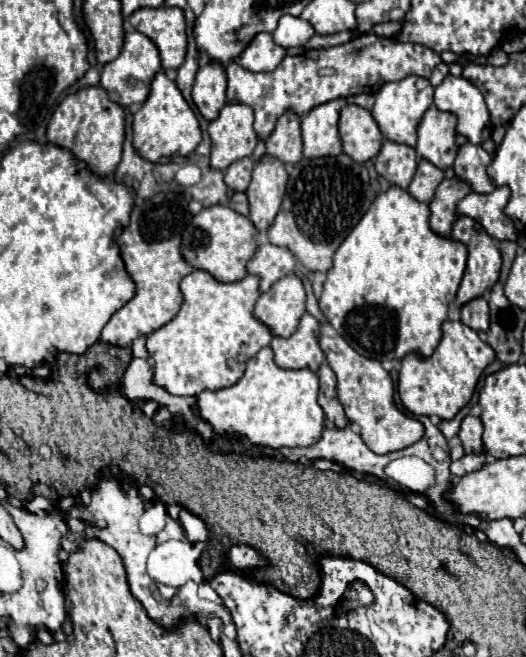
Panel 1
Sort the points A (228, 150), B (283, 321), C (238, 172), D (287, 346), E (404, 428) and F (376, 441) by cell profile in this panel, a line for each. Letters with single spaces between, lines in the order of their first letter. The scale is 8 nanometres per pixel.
A
B
C
D
E F

